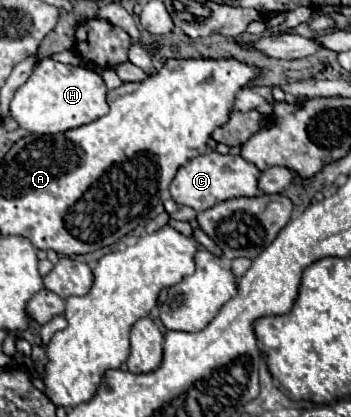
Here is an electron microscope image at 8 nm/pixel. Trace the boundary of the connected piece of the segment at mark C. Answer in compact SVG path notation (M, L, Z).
M208 151L204 155L194 157L192 161L188 161L178 169L174 181L170 183L170 193L178 205L186 205L196 211L202 211L228 199L262 195L258 187L258 179L260 179L258 167L242 159L240 155L220 155L218 151Z

